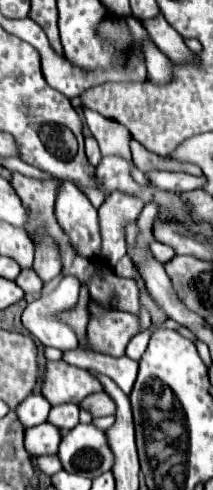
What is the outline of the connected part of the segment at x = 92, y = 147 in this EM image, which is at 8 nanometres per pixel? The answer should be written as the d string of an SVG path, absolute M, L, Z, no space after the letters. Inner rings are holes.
M90 135L86 137L86 155L88 155L88 161L96 167L98 163L100 163L100 159L102 159L102 153L100 153L100 147L98 147L98 143L96 143L96 139L92 139Z

